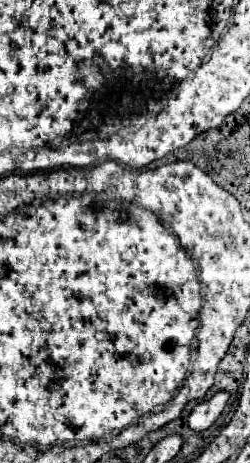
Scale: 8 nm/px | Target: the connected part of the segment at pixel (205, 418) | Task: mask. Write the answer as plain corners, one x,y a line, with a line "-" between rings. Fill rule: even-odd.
218,391
216,395
212,395
210,399
206,399
206,401
200,401
194,409
192,409
192,413
190,413
190,417
188,417
188,427
192,429
192,431
196,431
196,433
200,433
200,431
206,431
218,417
220,417
220,413
224,411
224,407
226,407
226,403
228,403
228,393
226,391

